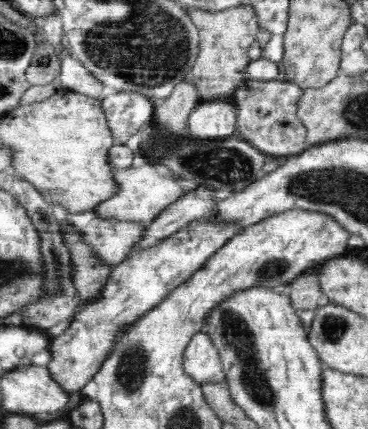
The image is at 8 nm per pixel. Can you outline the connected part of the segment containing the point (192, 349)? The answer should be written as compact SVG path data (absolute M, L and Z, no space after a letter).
M196 334L184 350L183 367L199 385L225 380L222 359L208 334Z

